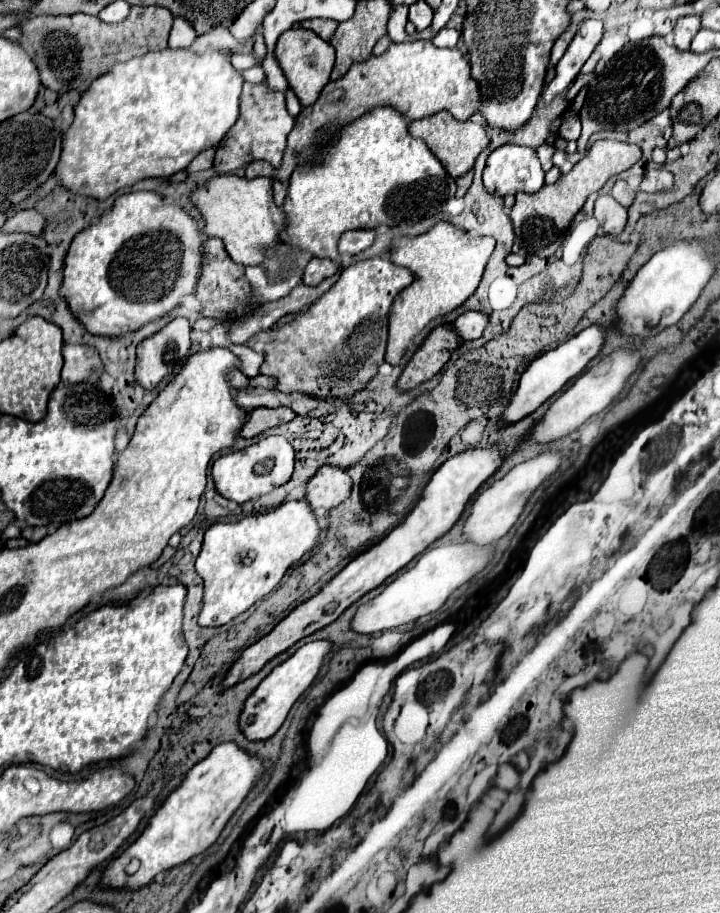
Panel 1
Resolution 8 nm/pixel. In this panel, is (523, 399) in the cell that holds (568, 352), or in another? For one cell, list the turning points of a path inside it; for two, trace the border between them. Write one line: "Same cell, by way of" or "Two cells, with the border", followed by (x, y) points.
Same cell, by way of (523, 396)

